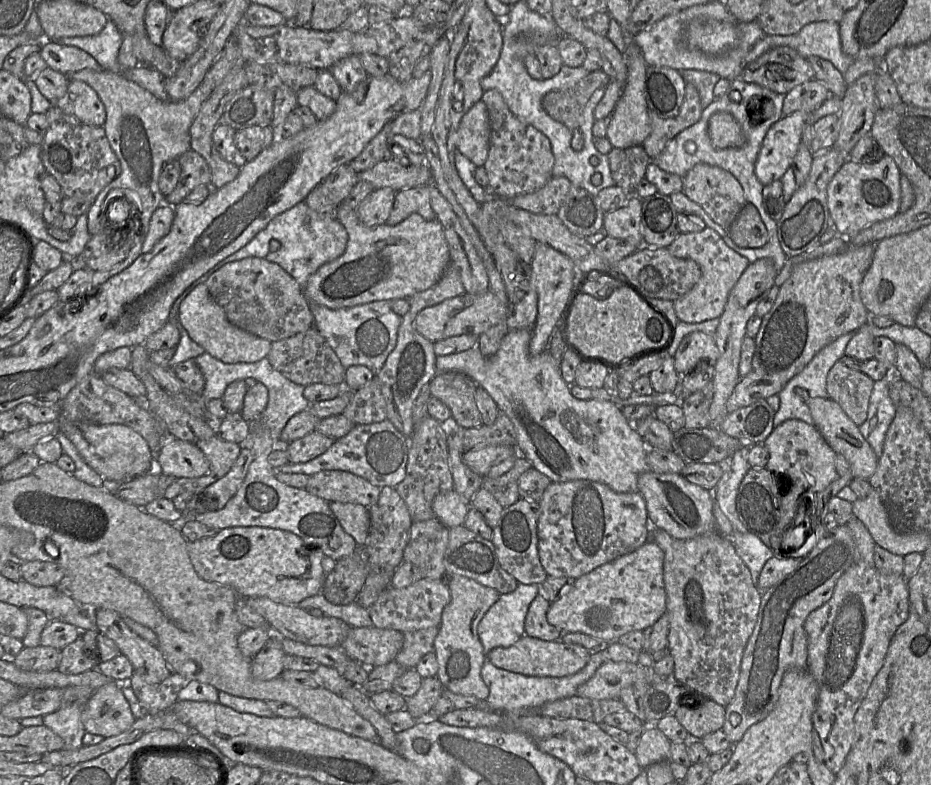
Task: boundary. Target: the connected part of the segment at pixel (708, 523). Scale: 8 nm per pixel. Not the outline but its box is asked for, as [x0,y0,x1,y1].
[638,471,716,540]

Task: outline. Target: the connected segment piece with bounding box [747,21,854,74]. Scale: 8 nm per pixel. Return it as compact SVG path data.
M819 21L807 24L800 31L792 35L765 36L748 52L747 65L769 50L782 46L796 50L805 58L816 56L827 60L842 74L854 62L854 59L842 49L839 23L834 21Z

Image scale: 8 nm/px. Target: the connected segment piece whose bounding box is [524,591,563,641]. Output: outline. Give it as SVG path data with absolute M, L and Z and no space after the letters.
M541 591L531 602L525 618L525 634L545 641L559 641L563 632L547 621L551 602Z

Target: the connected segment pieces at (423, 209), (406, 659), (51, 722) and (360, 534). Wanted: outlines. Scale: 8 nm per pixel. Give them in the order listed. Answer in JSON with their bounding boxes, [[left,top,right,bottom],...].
[[386,186,436,226],[395,627,439,669],[42,704,86,750],[329,503,370,547]]

